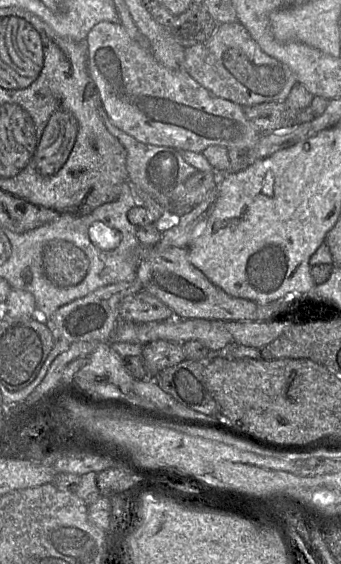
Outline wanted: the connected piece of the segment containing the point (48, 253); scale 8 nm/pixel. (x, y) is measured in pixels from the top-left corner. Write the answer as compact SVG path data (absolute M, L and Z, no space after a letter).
M67 240L49 241L43 249L43 267L46 277L60 287L80 283L89 270L85 252Z

